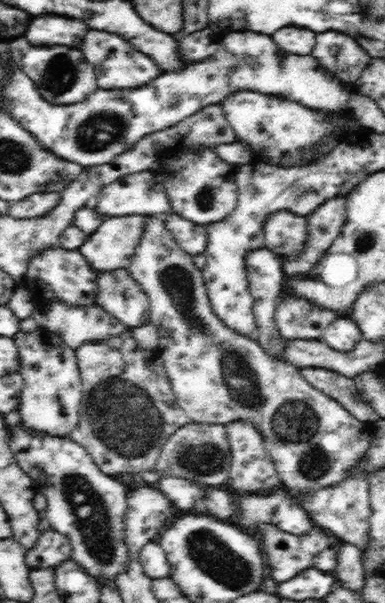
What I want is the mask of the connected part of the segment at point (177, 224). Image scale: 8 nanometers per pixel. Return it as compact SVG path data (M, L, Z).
M176 213L169 215L164 223L183 251L195 258L202 257L208 241L207 226L183 219Z

